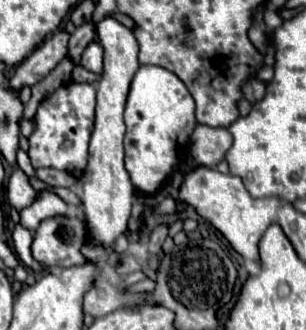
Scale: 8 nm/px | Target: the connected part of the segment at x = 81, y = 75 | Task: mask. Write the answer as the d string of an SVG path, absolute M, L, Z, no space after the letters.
M76 65L76 67L74 67L74 71L72 71L72 81L76 81L76 83L88 83L88 81L96 81L96 79L92 79L92 77L96 77L96 73L86 71L82 65Z

